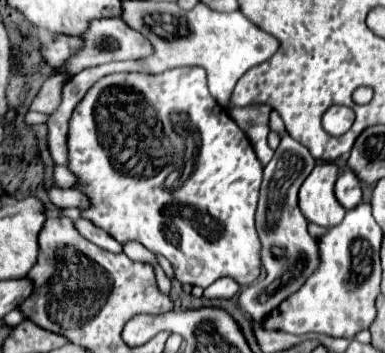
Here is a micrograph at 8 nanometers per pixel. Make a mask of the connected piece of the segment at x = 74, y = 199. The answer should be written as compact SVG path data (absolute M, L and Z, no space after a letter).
M51 189L49 197L57 207L85 207L85 197L77 189Z

